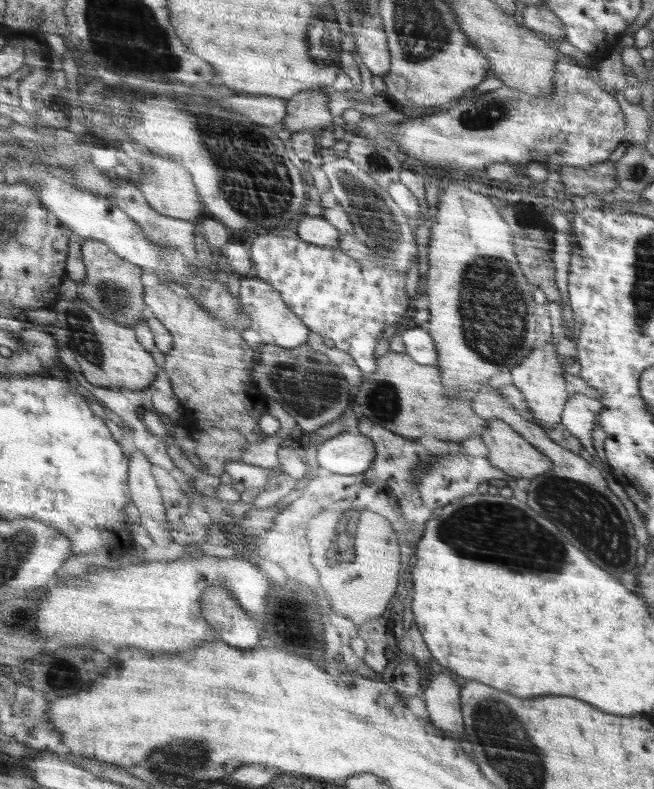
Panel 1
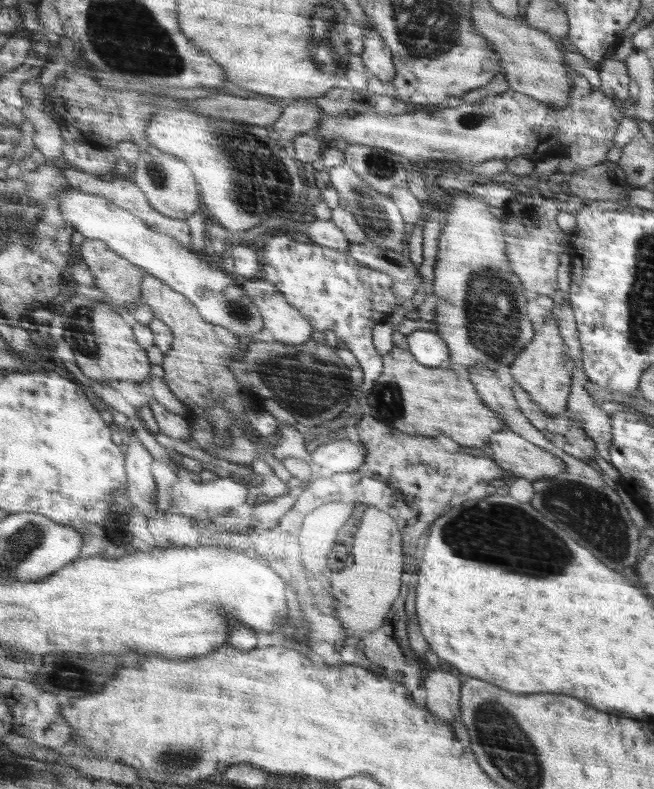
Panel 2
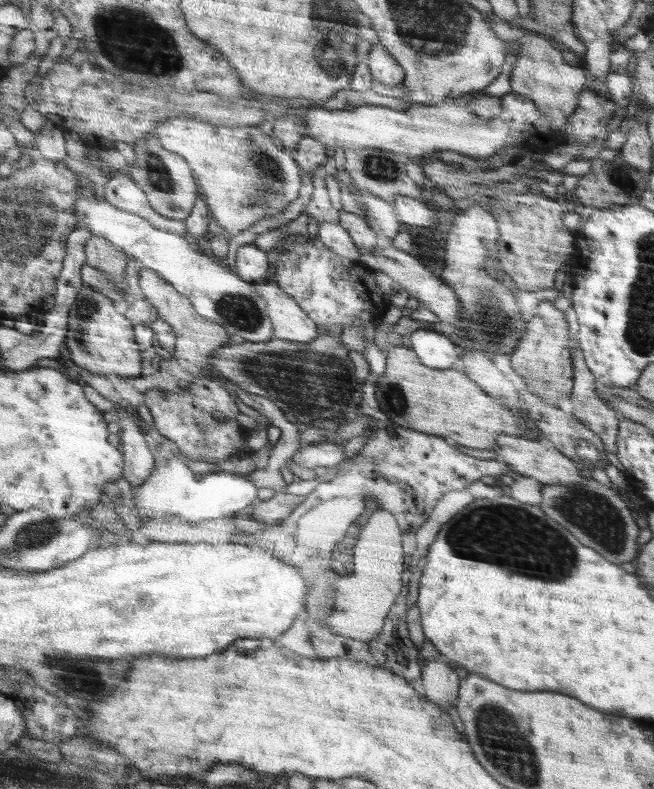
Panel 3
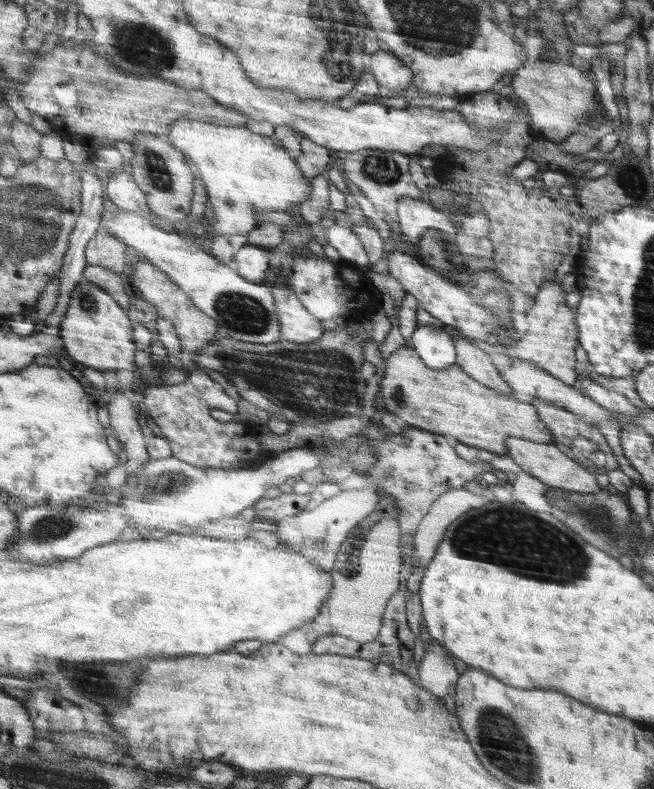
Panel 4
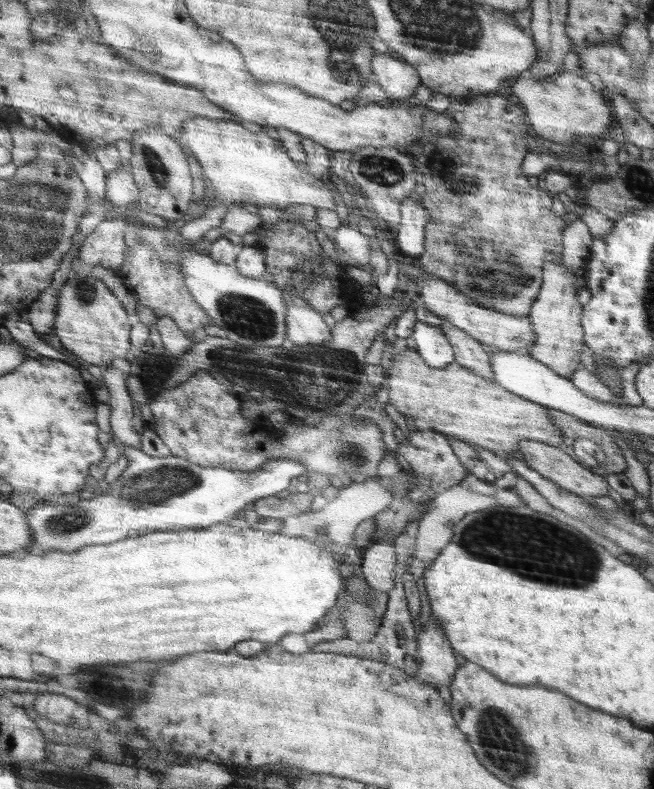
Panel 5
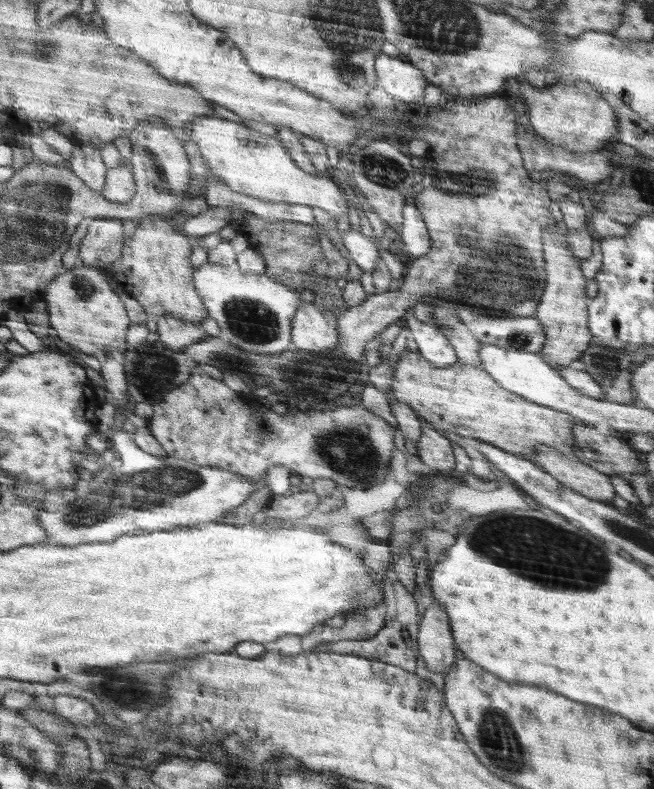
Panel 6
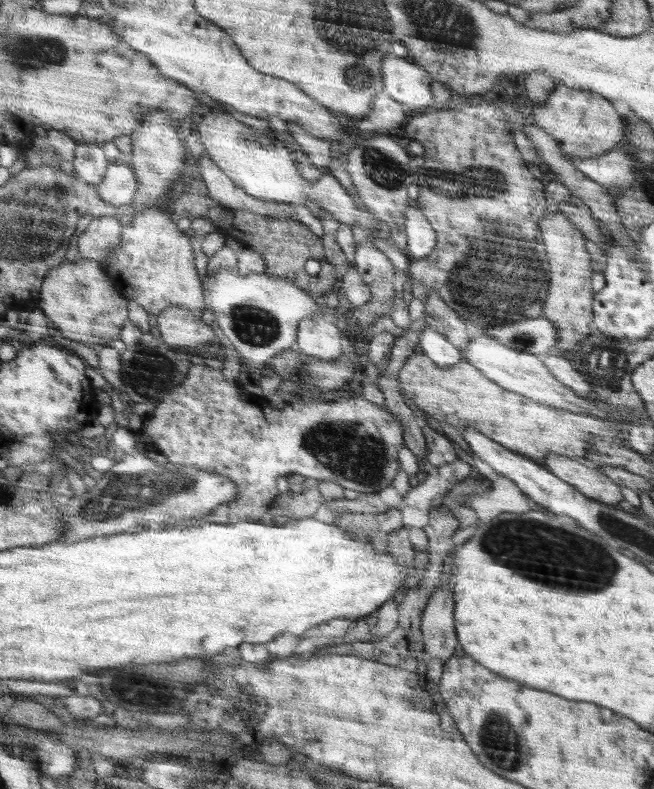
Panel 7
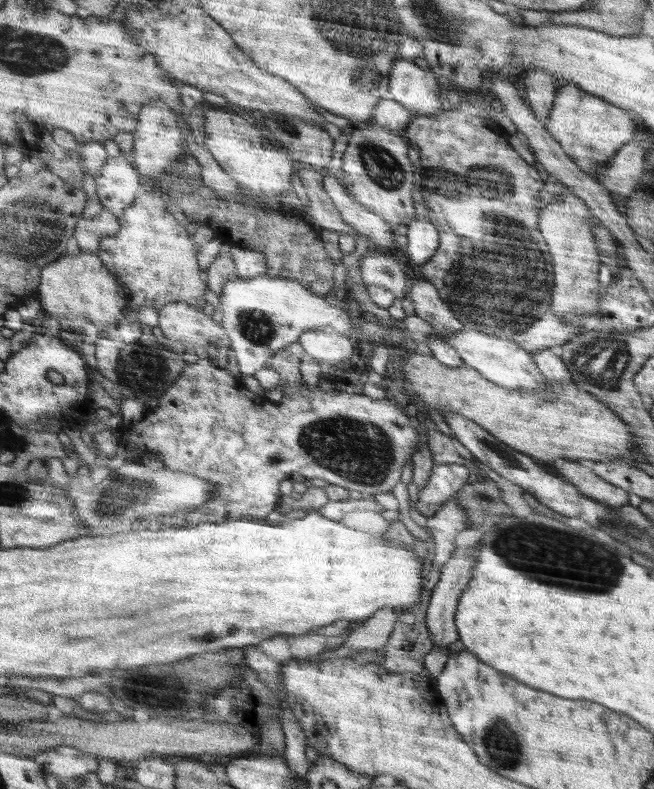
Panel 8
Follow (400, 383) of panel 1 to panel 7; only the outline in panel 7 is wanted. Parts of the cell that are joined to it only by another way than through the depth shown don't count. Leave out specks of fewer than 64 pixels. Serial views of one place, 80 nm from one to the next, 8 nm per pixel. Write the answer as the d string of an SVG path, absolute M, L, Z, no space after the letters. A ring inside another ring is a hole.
M414 353L407 358L396 377L406 396L426 413L435 426L445 422L454 428L457 421L460 427L475 428L494 442L532 459L543 459L548 453L554 453L585 461L593 449L589 442L592 437L625 443L618 438L619 426L612 420L575 414L504 390L464 358L454 366L440 367L423 353Z

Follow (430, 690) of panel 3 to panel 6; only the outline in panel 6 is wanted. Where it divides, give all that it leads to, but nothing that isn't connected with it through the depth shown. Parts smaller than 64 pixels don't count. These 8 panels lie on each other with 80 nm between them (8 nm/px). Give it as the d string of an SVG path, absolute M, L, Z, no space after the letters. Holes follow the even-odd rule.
M436 601L421 613L417 643L426 670L443 675L450 670L456 659L455 642L448 615Z

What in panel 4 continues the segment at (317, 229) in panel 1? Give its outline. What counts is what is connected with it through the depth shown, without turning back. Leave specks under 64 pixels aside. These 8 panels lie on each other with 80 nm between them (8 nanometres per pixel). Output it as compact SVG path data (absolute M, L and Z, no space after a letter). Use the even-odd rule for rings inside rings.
M335 224L325 231L327 244L336 248L346 263L359 268L366 268L370 262L370 255L364 250L354 230Z

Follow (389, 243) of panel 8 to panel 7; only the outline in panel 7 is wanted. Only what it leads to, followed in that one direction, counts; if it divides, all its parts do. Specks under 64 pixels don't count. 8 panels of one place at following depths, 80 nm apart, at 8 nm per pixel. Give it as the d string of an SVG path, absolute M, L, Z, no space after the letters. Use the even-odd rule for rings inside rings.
M208 111L198 126L206 153L246 194L262 200L291 204L304 204L306 200L310 200L327 210L339 223L350 227L353 224L361 225L371 236L379 233L378 217L364 206L357 207L352 195L340 185L333 174L324 173L317 181L305 179L289 148L282 142L278 142L276 146L272 134L262 136L263 131L256 132L256 129L246 128L242 122L234 120L228 114L210 114Z

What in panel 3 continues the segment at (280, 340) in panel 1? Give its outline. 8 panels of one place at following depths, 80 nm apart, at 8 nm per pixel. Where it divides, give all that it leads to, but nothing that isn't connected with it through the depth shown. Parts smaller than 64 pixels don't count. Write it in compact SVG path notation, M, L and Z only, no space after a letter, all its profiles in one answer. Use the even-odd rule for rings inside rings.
M252 282L252 290L266 300L273 339L306 343L319 336L316 324L274 282Z

